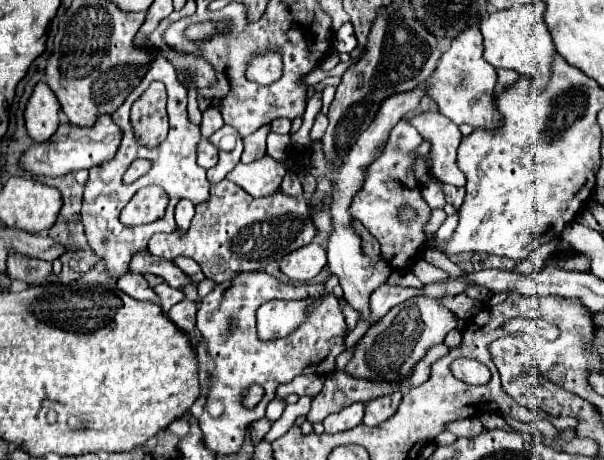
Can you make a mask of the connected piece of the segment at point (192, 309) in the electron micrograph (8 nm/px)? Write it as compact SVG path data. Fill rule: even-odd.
M184 298L180 300L178 304L174 304L174 308L170 308L168 312L168 318L180 328L184 330L186 334L192 334L194 326L196 326L196 310L198 310L198 304Z

